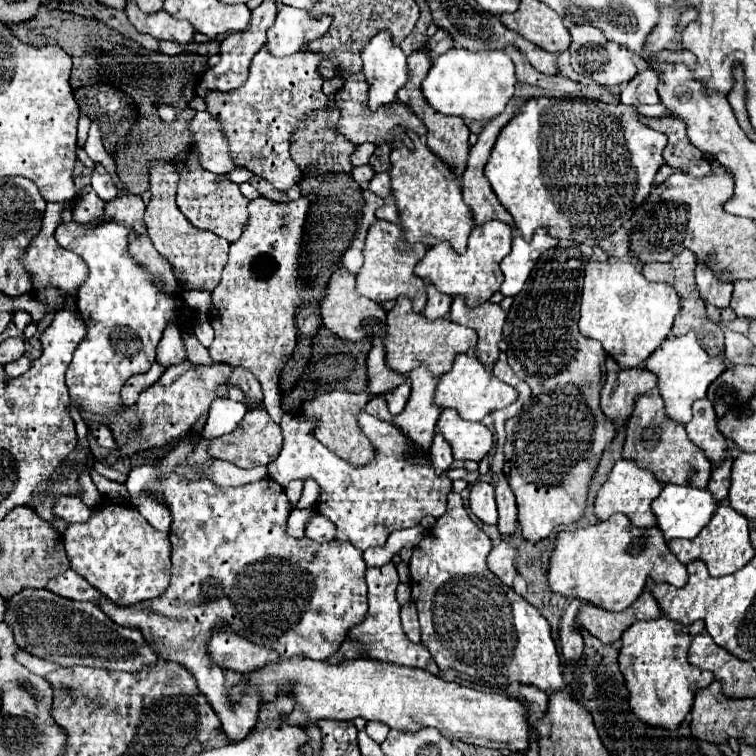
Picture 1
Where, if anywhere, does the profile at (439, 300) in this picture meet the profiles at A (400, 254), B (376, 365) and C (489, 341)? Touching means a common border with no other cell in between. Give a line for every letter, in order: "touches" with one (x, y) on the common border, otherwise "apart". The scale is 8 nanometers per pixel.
A: touches (426, 297)
B: apart
C: touches (450, 307)

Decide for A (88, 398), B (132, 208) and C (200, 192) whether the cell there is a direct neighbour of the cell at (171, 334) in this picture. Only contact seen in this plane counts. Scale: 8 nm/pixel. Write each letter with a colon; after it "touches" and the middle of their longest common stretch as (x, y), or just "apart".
A: touches (161, 339)
B: apart
C: apart

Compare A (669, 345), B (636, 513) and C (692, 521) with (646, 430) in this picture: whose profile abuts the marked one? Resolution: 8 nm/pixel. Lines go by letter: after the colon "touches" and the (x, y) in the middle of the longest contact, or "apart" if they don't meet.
A: touches (664, 410)
B: touches (644, 468)
C: touches (685, 485)

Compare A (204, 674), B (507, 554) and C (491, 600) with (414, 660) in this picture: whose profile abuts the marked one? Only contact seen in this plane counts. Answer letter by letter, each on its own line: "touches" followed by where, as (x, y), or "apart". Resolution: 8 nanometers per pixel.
A: touches (367, 604)
B: apart
C: touches (431, 656)

